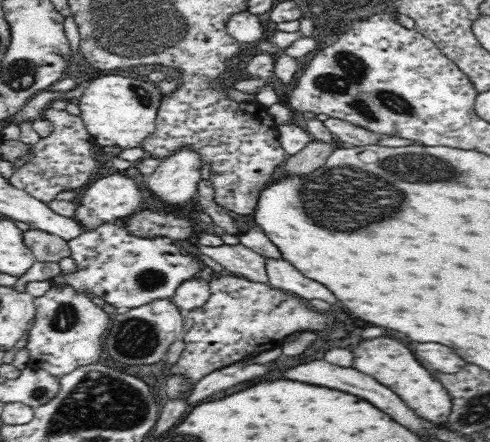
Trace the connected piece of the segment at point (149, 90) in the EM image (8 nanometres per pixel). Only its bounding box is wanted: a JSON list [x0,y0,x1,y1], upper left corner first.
[78,74,163,148]

